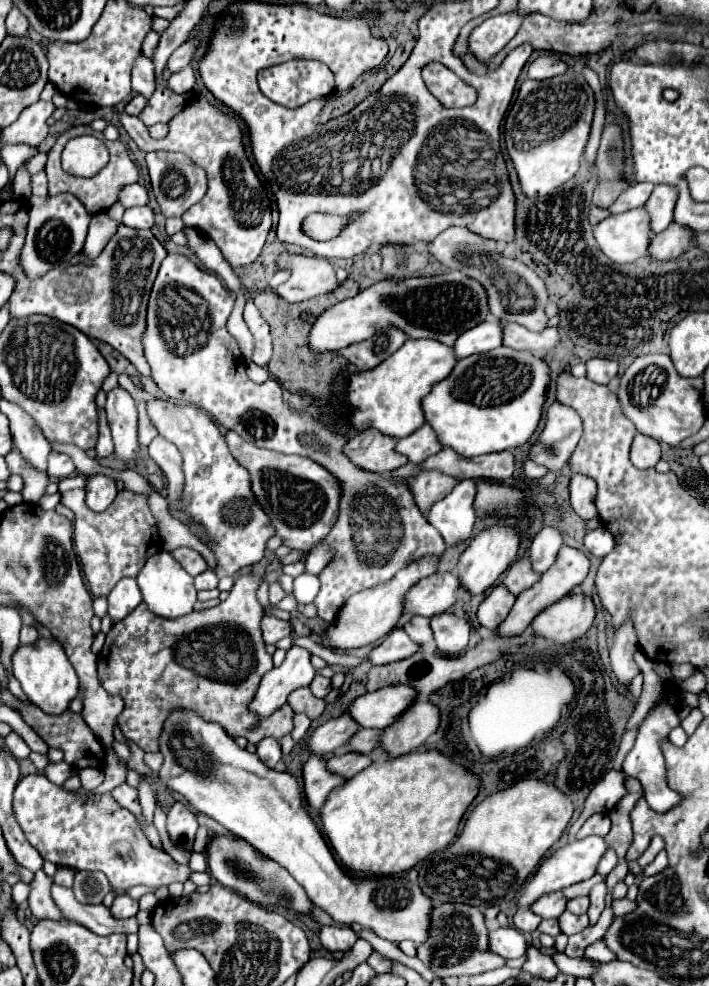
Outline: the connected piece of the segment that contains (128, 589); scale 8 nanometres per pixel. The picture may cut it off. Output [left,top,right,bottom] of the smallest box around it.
[108,578,142,622]

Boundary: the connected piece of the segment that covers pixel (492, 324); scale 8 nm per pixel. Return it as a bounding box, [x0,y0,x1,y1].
[454,320,504,358]

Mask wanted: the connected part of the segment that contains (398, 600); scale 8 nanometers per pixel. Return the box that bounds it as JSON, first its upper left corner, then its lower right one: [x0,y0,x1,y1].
[324,556,438,648]

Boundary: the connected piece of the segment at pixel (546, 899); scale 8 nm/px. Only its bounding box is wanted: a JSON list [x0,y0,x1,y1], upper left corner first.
[530,892,566,918]

